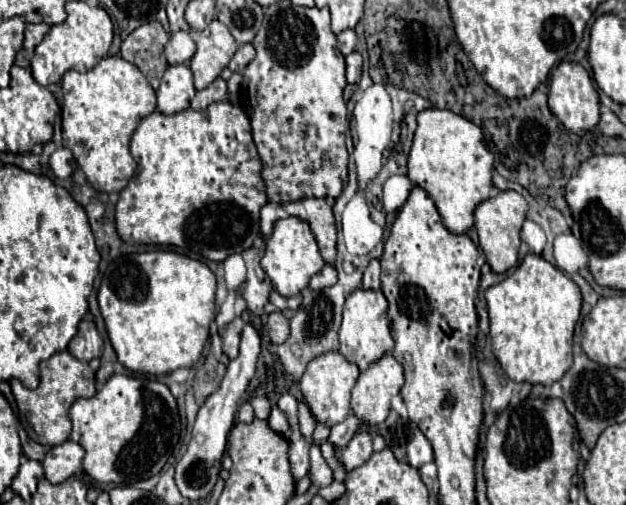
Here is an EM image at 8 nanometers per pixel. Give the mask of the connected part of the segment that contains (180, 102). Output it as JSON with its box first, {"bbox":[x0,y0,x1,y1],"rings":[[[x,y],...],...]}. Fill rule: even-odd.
{"bbox":[156,64,196,114],"rings":[[[188,64],[168,66],[160,88],[156,90],[157,110],[164,114],[176,114],[190,108],[190,100],[194,98],[196,88],[192,84],[192,71]]]}

